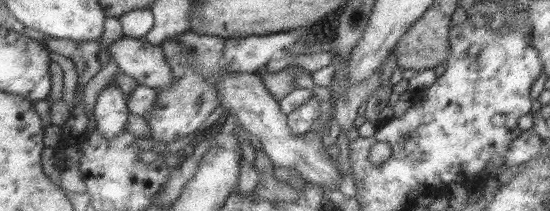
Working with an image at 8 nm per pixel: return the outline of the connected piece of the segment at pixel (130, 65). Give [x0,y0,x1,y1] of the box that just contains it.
[107,36,170,90]

